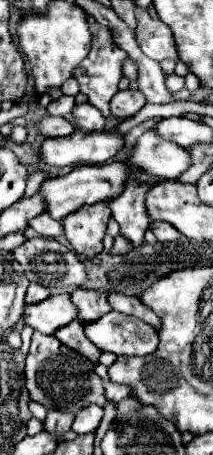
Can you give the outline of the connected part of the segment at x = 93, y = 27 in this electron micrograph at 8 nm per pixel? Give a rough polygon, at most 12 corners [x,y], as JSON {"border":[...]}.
{"border":[[88,16],[92,48],[72,76],[106,118],[128,54]]}

